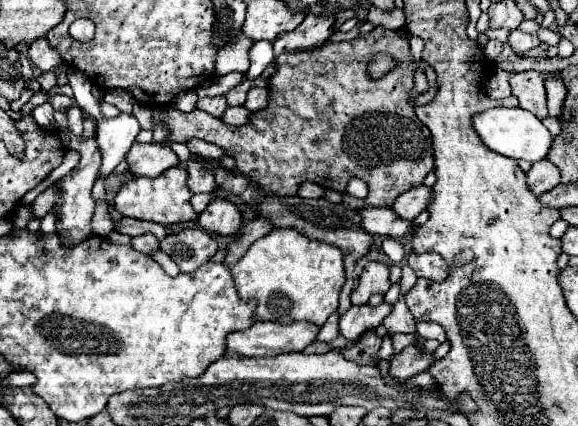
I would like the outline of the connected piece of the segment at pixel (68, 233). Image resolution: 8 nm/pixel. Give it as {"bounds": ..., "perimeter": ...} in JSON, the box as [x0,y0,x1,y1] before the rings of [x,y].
{"bounds":[52,129,100,247],"perimeter":[[[62,129],[60,133],[62,143],[66,145],[66,149],[76,149],[80,151],[82,159],[76,165],[76,169],[72,169],[58,185],[58,195],[56,195],[56,203],[52,207],[54,215],[56,215],[56,233],[60,237],[60,241],[64,243],[64,247],[72,247],[76,243],[82,243],[84,239],[88,239],[92,235],[90,229],[90,219],[94,215],[94,199],[90,195],[92,185],[96,181],[98,175],[98,167],[100,167],[100,151],[96,147],[94,139],[80,139],[76,135],[72,135],[68,129]]]}

